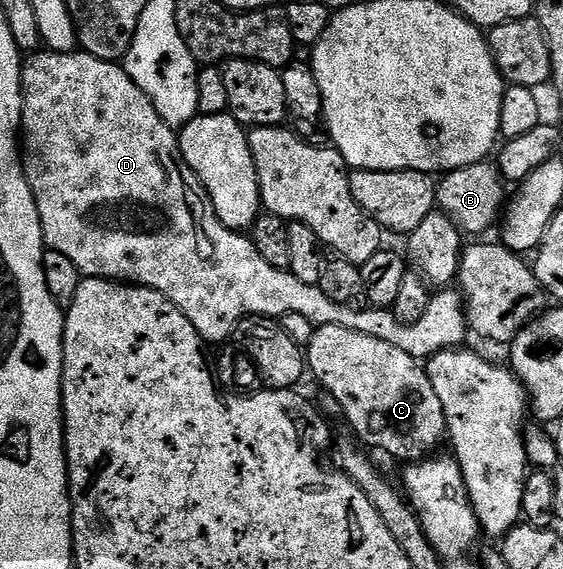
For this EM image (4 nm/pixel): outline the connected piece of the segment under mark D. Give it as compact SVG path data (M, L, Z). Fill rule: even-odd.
M42 50L31 55L22 66L20 155L28 186L32 186L36 198L36 210L40 210L47 249L64 254L64 258L81 270L83 277L125 282L164 294L196 326L203 341L211 340L214 344L229 341L235 326L246 316L280 318L289 312L304 314L315 326L335 324L380 338L419 362L448 348L459 347L468 336L461 291L442 290L431 295L424 318L405 325L396 319L393 311L366 306L363 312L357 312L350 304L332 302L317 284L300 282L290 271L268 266L249 235L233 232L216 218L204 186L182 161L175 129L158 117L148 94L132 82L121 63L98 60L81 50Z

